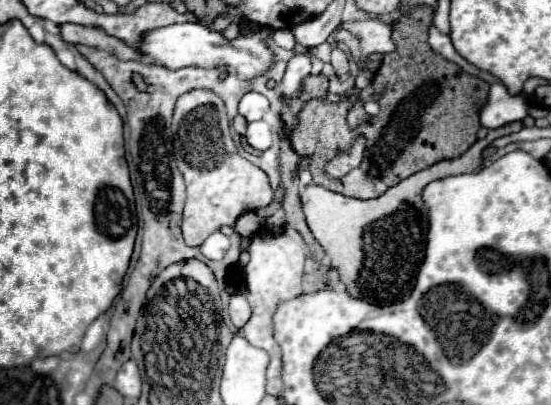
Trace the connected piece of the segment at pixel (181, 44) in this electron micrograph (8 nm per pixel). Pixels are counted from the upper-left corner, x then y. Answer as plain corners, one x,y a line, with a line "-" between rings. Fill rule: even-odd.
175,23
169,27
161,27
155,31
149,31
143,37
143,43
139,45
139,51
151,59
157,65
163,65
167,69
181,69
181,67
229,67
237,73
239,79
255,79
263,75
273,65
273,51
269,49
267,41
271,39
271,29
261,27
259,31
251,35
239,33
235,39
225,39
219,31
213,31
207,25
201,23

